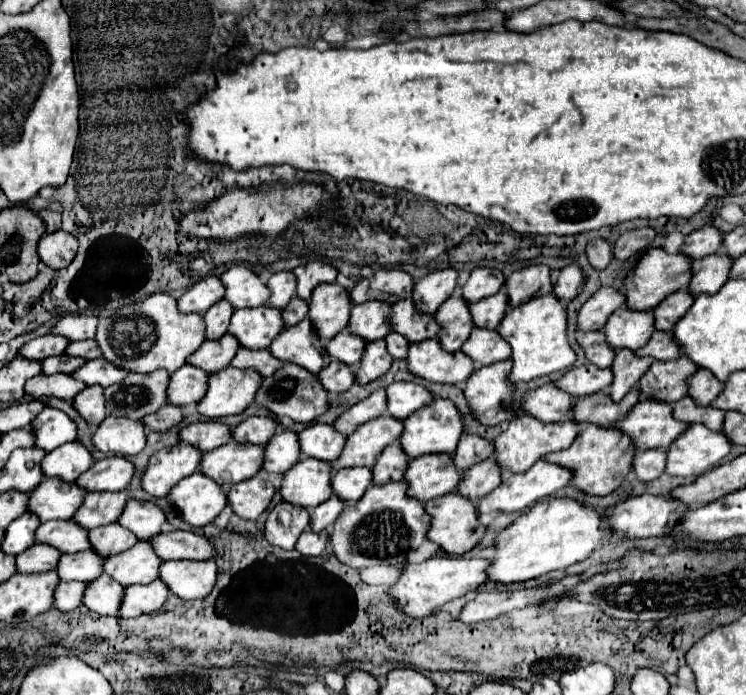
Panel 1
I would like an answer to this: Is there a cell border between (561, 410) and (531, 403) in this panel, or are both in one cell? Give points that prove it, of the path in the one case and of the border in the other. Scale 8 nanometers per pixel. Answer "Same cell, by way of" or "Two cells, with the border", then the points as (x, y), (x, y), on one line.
Same cell, by way of (559, 415)

